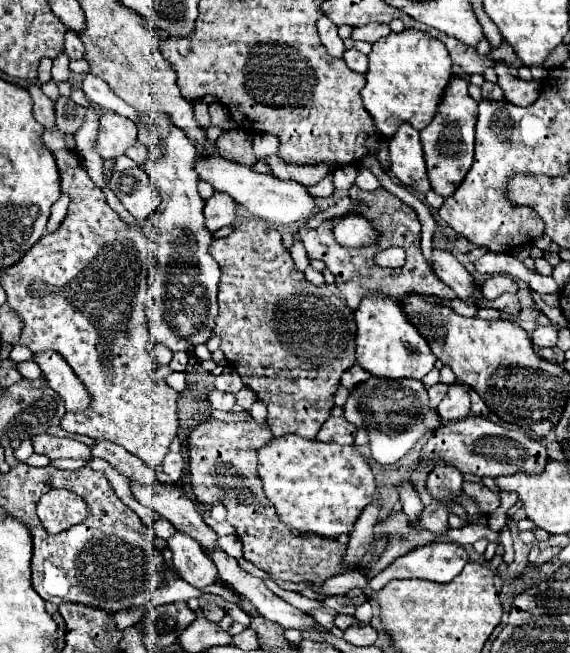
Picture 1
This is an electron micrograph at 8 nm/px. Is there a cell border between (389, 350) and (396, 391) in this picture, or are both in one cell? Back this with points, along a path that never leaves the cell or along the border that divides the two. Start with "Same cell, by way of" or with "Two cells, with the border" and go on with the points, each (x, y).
Two cells, with the border (371, 377), (383, 378), (389, 381), (398, 381), (403, 379), (414, 379), (422, 381)

